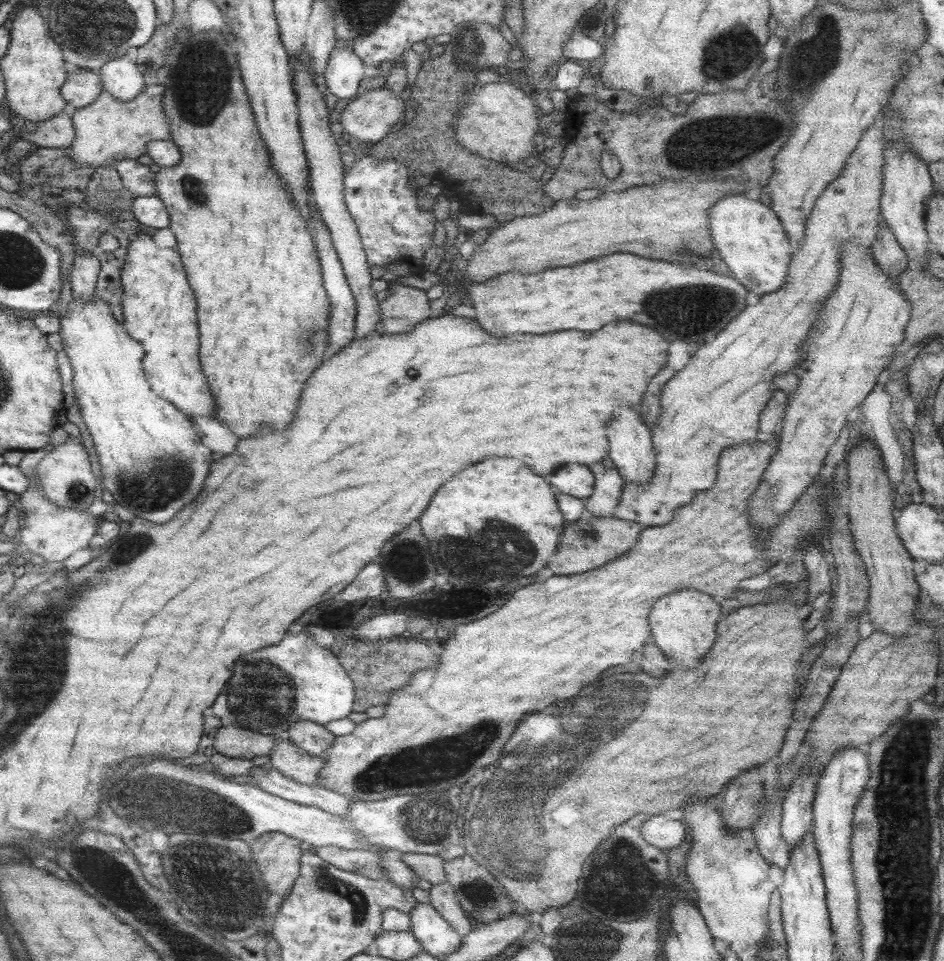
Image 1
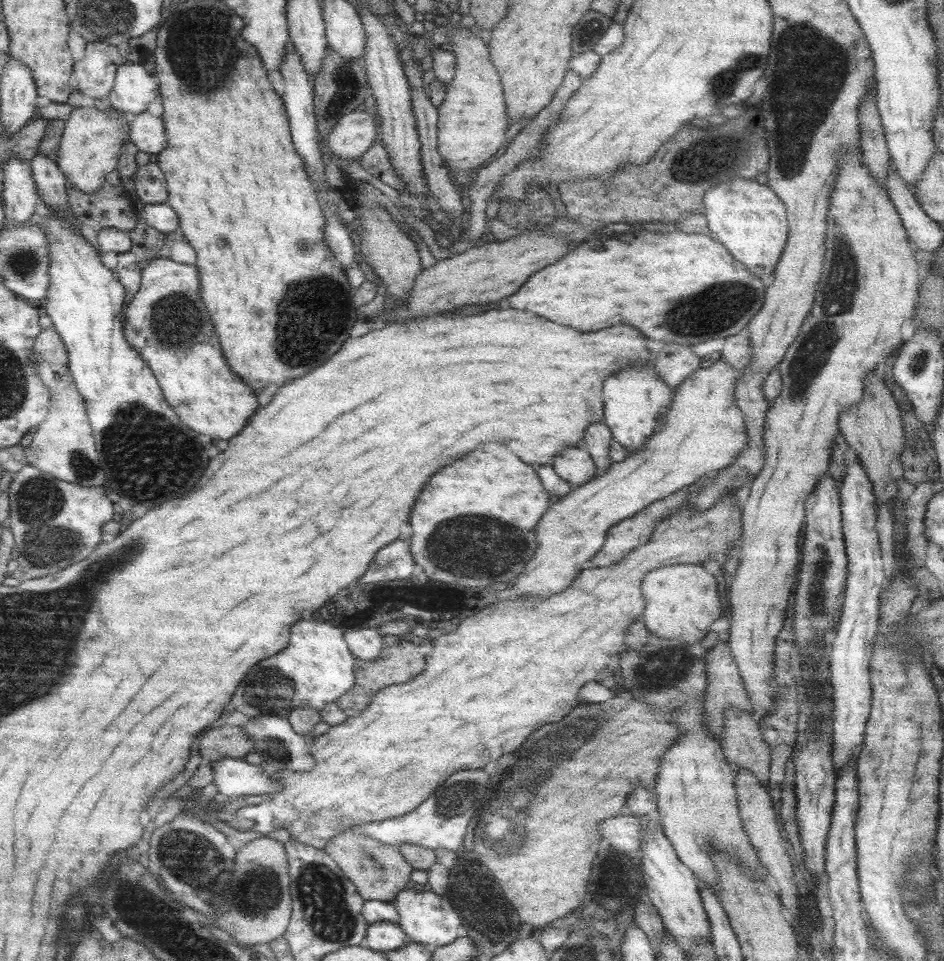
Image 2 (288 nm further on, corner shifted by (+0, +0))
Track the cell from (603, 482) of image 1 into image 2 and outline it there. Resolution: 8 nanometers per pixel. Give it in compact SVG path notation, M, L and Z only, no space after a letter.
M591 424L583 432L583 440L577 444L577 450L583 450L595 464L595 476L605 474L607 468L611 466L611 460L609 460L611 440L613 440L611 432L605 424Z

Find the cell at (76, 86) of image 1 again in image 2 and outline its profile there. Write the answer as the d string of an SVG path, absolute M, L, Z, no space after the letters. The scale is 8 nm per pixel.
M87 44L85 56L73 64L69 86L93 100L107 100L113 86L113 74L121 66L117 48L105 44Z

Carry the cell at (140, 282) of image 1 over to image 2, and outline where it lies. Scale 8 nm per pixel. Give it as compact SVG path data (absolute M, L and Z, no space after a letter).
M153 258L141 270L141 284L133 300L123 308L125 340L137 350L153 372L165 402L175 410L181 424L197 434L229 440L239 434L257 410L257 394L233 376L221 354L197 296L197 270L169 258Z

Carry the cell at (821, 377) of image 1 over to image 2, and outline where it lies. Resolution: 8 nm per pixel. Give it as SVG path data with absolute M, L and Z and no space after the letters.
M859 146L839 158L837 180L829 196L827 234L825 234L825 260L819 286L815 290L815 302L803 320L797 338L787 348L783 360L775 366L781 374L781 392L769 404L763 428L763 468L751 484L745 506L741 508L741 538L739 566L735 578L729 584L729 652L739 668L739 676L747 690L755 716L773 712L775 708L775 684L771 684L771 654L775 636L783 630L785 606L791 598L791 584L797 580L797 540L805 522L805 500L815 490L821 476L827 476L831 446L839 436L839 416L863 398L865 380L883 358L889 358L903 344L899 328L905 320L915 316L915 302L921 292L921 278L917 272L915 246L907 240L905 228L887 196L873 182L871 174L863 166Z

